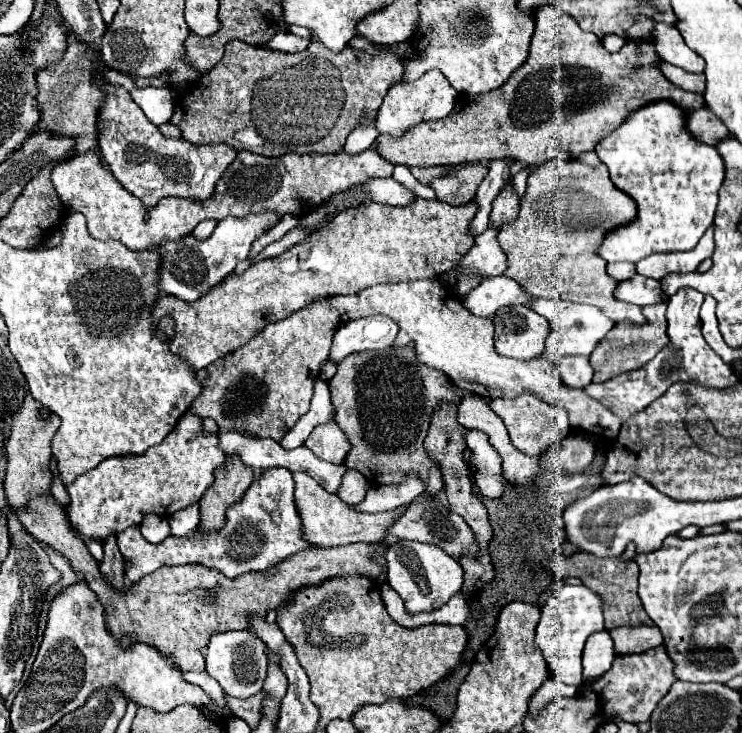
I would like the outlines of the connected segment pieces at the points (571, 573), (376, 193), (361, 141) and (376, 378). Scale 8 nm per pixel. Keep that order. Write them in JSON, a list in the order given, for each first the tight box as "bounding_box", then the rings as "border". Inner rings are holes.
[{"bounding_box":[546,553,652,631],"border":[[[574,553],[574,555],[562,557],[562,559],[552,557],[550,561],[546,561],[546,567],[556,579],[562,579],[562,577],[582,579],[582,583],[586,587],[590,587],[592,591],[596,591],[602,597],[604,621],[606,621],[608,631],[622,627],[622,625],[652,625],[652,621],[646,615],[642,601],[636,593],[638,565],[634,561],[624,563],[622,559],[598,559],[598,557],[590,557],[590,553]]]},{"bounding_box":[364,177,416,205],"border":[[[392,177],[388,179],[370,179],[364,183],[366,197],[376,203],[386,203],[386,205],[410,205],[410,201],[416,199],[416,195],[394,181]]]},{"bounding_box":[344,115,378,153],"border":[[[362,115],[362,121],[350,133],[350,137],[344,145],[344,151],[346,153],[362,153],[362,151],[372,147],[376,137],[378,137],[378,129],[374,129],[374,117]]]},{"bounding_box":[328,347,460,495],"border":[[[390,347],[344,357],[338,363],[338,373],[328,385],[336,407],[334,421],[352,443],[352,451],[346,457],[348,469],[360,471],[370,485],[400,483],[406,473],[416,473],[426,481],[426,493],[432,495],[442,489],[440,465],[426,453],[424,437],[434,409],[442,401],[452,405],[460,401],[450,377],[422,365],[414,357],[414,349]]]}]

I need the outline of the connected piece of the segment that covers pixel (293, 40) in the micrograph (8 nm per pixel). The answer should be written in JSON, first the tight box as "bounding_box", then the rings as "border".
{"bounding_box":[264,31,310,53],"border":[[[280,31],[280,33],[276,33],[276,35],[272,37],[272,41],[266,43],[264,47],[266,47],[266,49],[276,49],[276,51],[280,51],[280,53],[298,53],[298,51],[304,51],[304,49],[308,47],[308,43],[310,43],[310,39],[296,37],[296,35],[292,35],[292,33]]]}

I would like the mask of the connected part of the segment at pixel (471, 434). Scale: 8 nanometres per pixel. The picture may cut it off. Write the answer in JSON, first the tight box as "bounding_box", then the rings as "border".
{"bounding_box":[464,429,506,499],"border":[[[468,429],[464,433],[464,441],[472,451],[470,467],[474,473],[474,481],[480,487],[480,493],[490,499],[500,499],[504,495],[506,477],[502,471],[502,459],[492,449],[486,433],[478,429]]]}

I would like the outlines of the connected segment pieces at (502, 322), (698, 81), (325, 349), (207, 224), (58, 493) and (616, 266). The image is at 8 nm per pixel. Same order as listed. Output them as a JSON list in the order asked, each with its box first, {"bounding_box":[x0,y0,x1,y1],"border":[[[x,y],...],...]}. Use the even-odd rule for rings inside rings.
[{"bounding_box":[494,305,548,361],"border":[[[510,305],[498,309],[494,315],[494,325],[496,353],[522,361],[540,357],[544,353],[548,321],[526,305]]]},{"bounding_box":[660,63,704,93],"border":[[[662,63],[660,65],[662,73],[678,87],[686,89],[686,91],[694,91],[694,93],[704,93],[704,75],[692,75],[692,73],[686,73],[684,69],[680,67],[674,67],[670,63]]]},{"bounding_box":[190,301,338,441],"border":[[[320,301],[266,325],[248,345],[196,373],[202,383],[202,393],[190,411],[202,419],[212,417],[222,431],[248,431],[254,437],[274,437],[280,441],[310,409],[314,381],[320,375],[320,363],[330,353],[338,325],[338,311]]]},{"bounding_box":[194,219,216,239],"border":[[[206,219],[206,221],[202,221],[202,223],[198,223],[196,225],[196,229],[194,229],[194,237],[196,239],[206,239],[206,237],[210,237],[210,233],[214,231],[214,227],[216,227],[216,221],[214,219]]]},{"bounding_box":[50,475,68,509],"border":[[[52,475],[50,491],[52,491],[52,495],[56,497],[56,501],[66,509],[66,505],[68,505],[68,495],[66,495],[66,487],[64,487],[64,483],[62,483],[60,477],[54,477],[54,475]]]},{"bounding_box":[608,263,636,283],"border":[[[608,263],[608,273],[612,277],[616,277],[618,283],[630,279],[636,275],[636,265],[630,265],[630,263]]]}]

